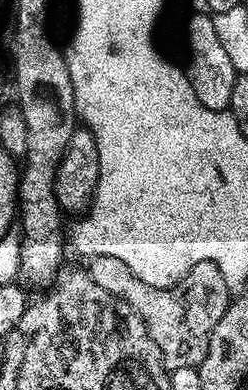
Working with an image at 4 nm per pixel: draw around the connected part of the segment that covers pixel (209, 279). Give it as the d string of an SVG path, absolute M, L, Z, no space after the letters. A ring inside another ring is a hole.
M92 256L87 269L95 285L107 289L107 293L119 297L119 301L131 305L131 309L139 313L139 321L143 321L147 333L151 333L151 341L159 345L166 371L201 366L203 357L207 357L211 329L215 329L223 313L227 313L231 298L227 281L223 281L223 273L219 273L219 265L203 261L191 268L188 277L180 279L175 287L156 287L147 285L147 281L139 281L139 277L119 261L119 257Z

